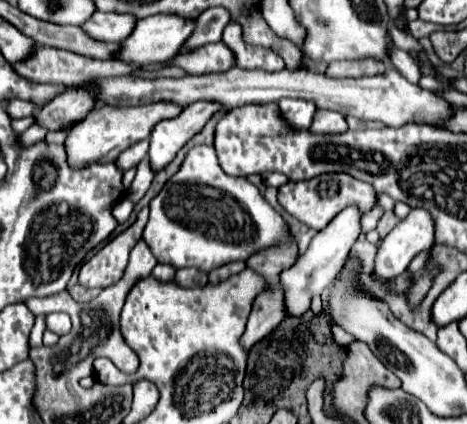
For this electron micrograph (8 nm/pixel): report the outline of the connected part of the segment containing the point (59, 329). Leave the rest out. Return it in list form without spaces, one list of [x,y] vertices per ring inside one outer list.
[[[49,313],[47,327],[51,327],[51,331],[57,335],[67,335],[71,331],[71,319],[67,313]]]

